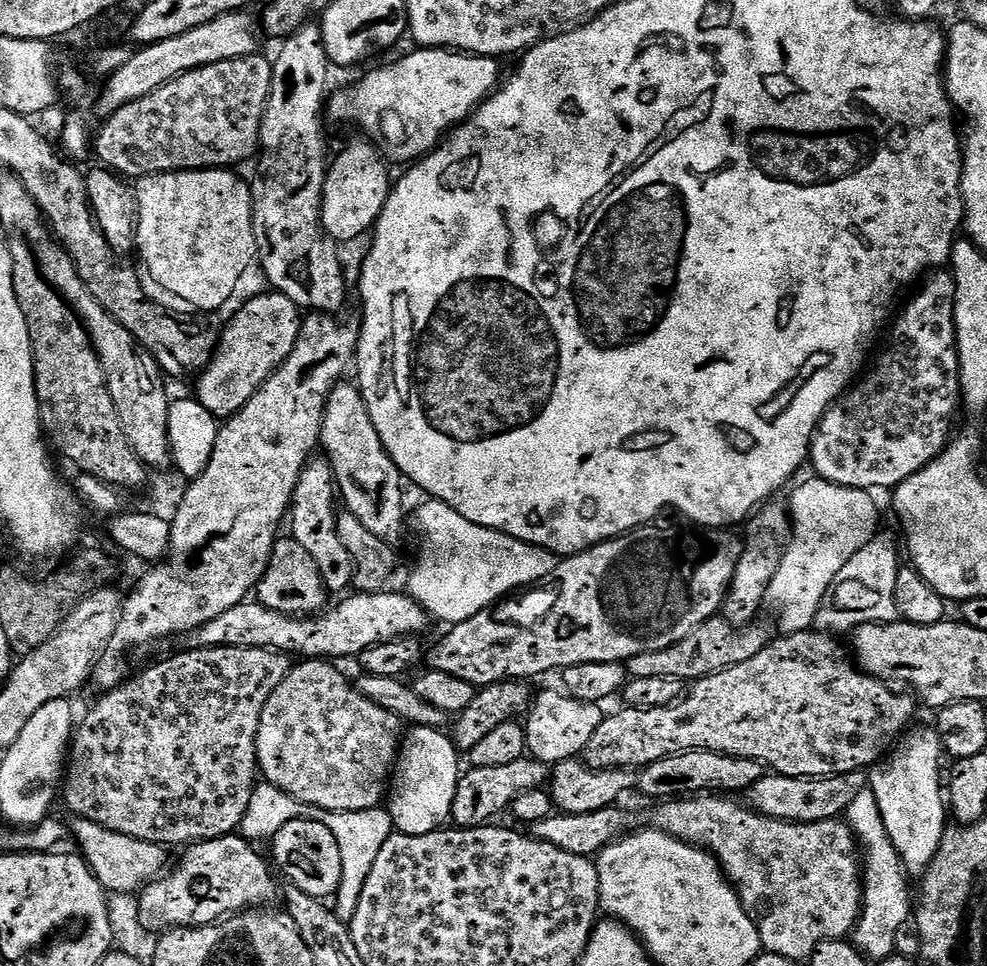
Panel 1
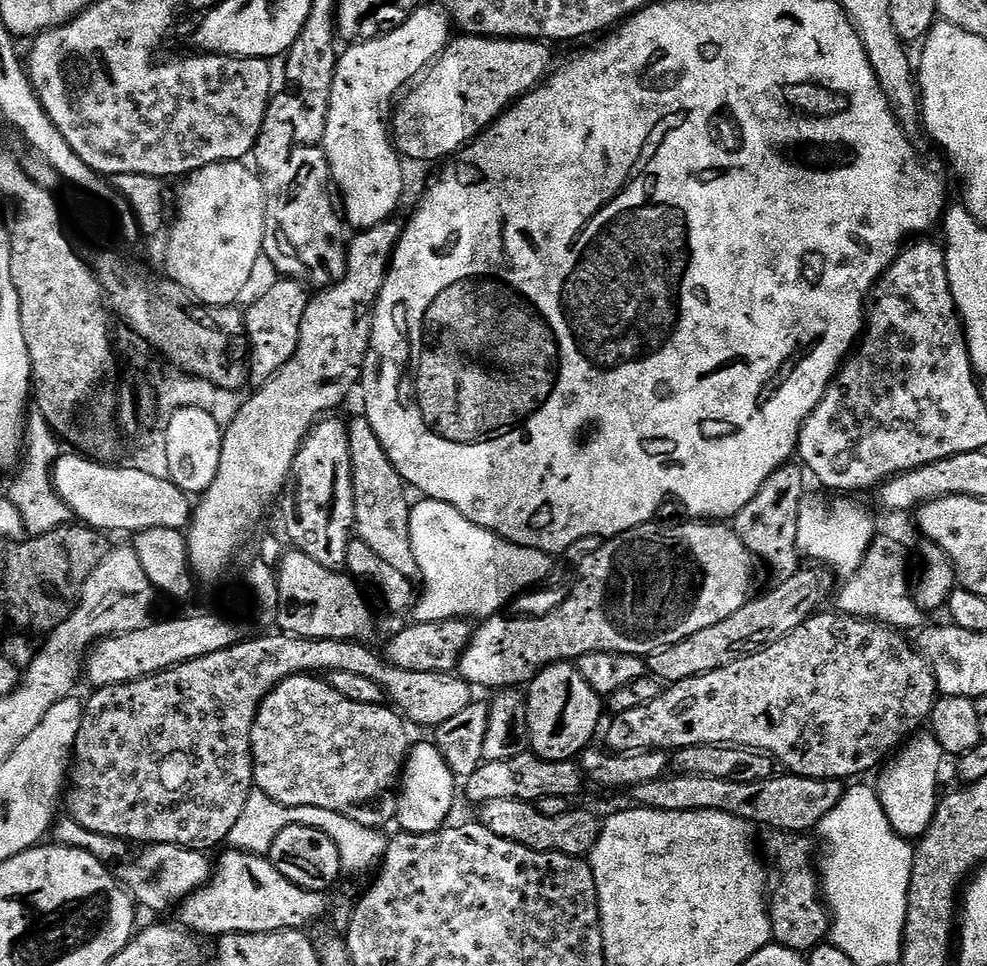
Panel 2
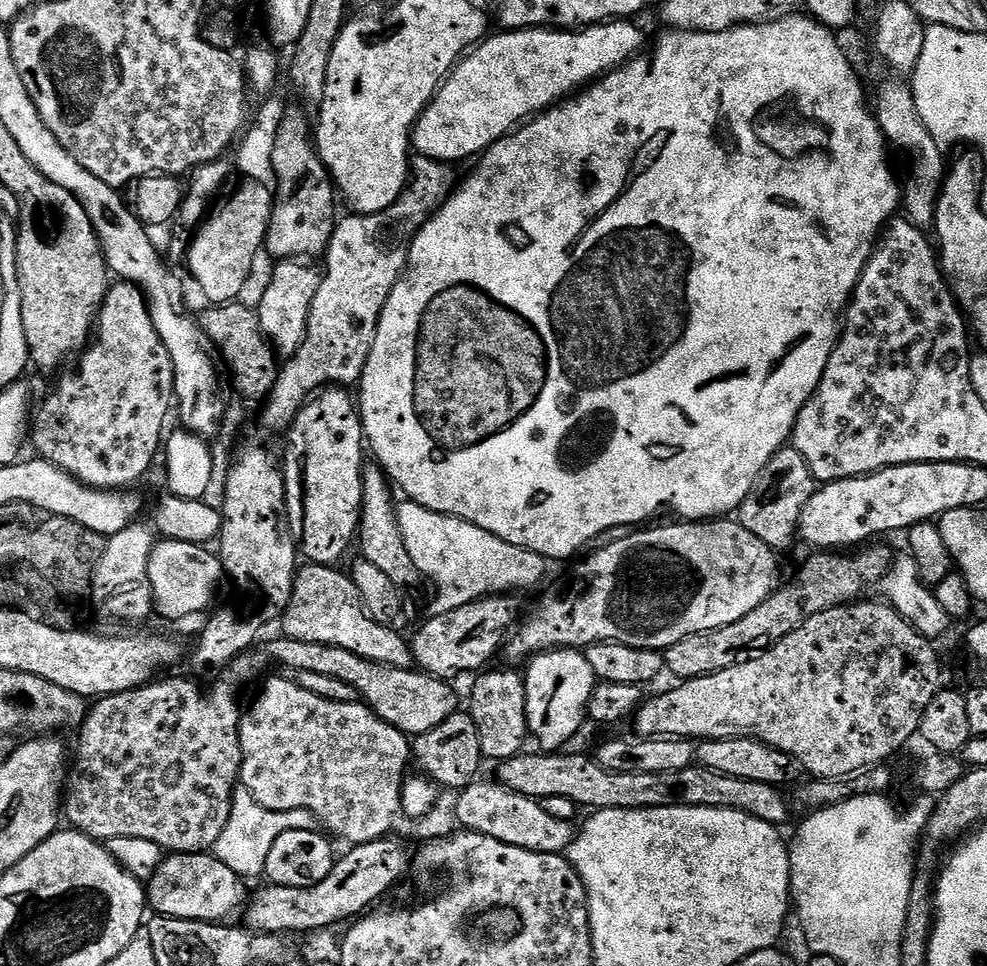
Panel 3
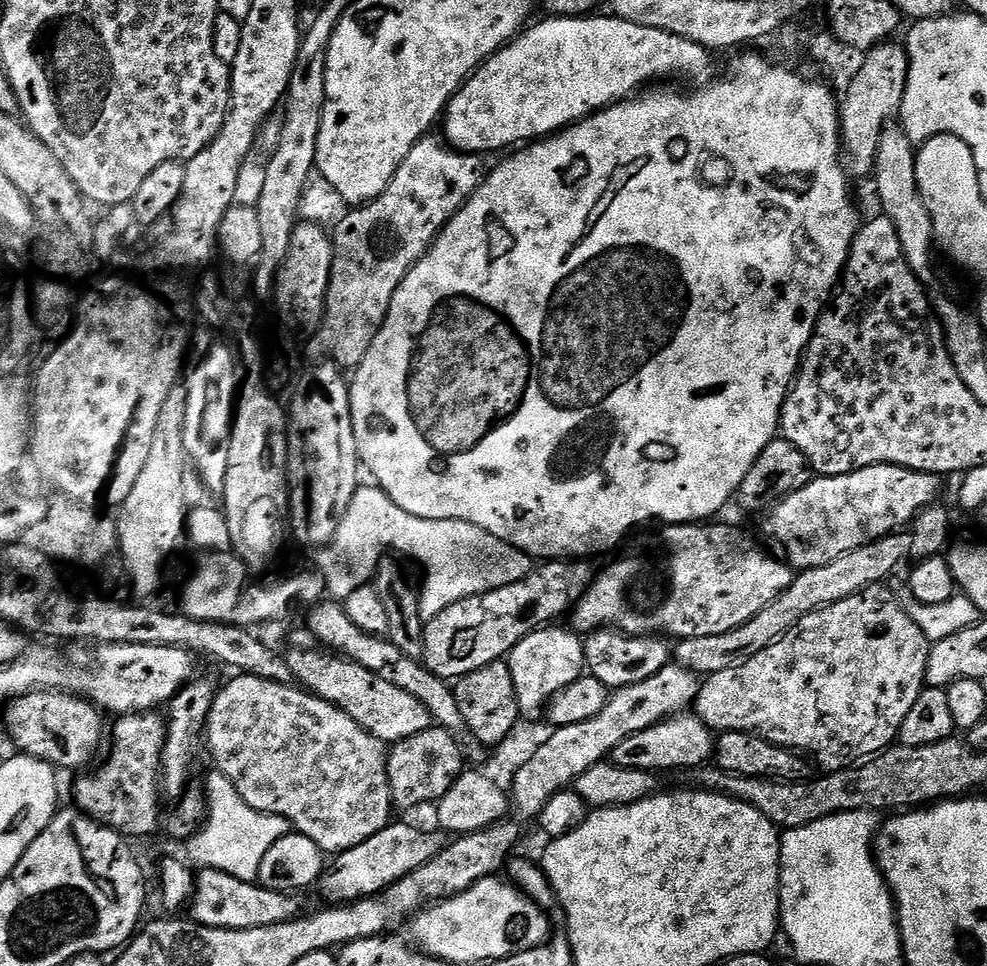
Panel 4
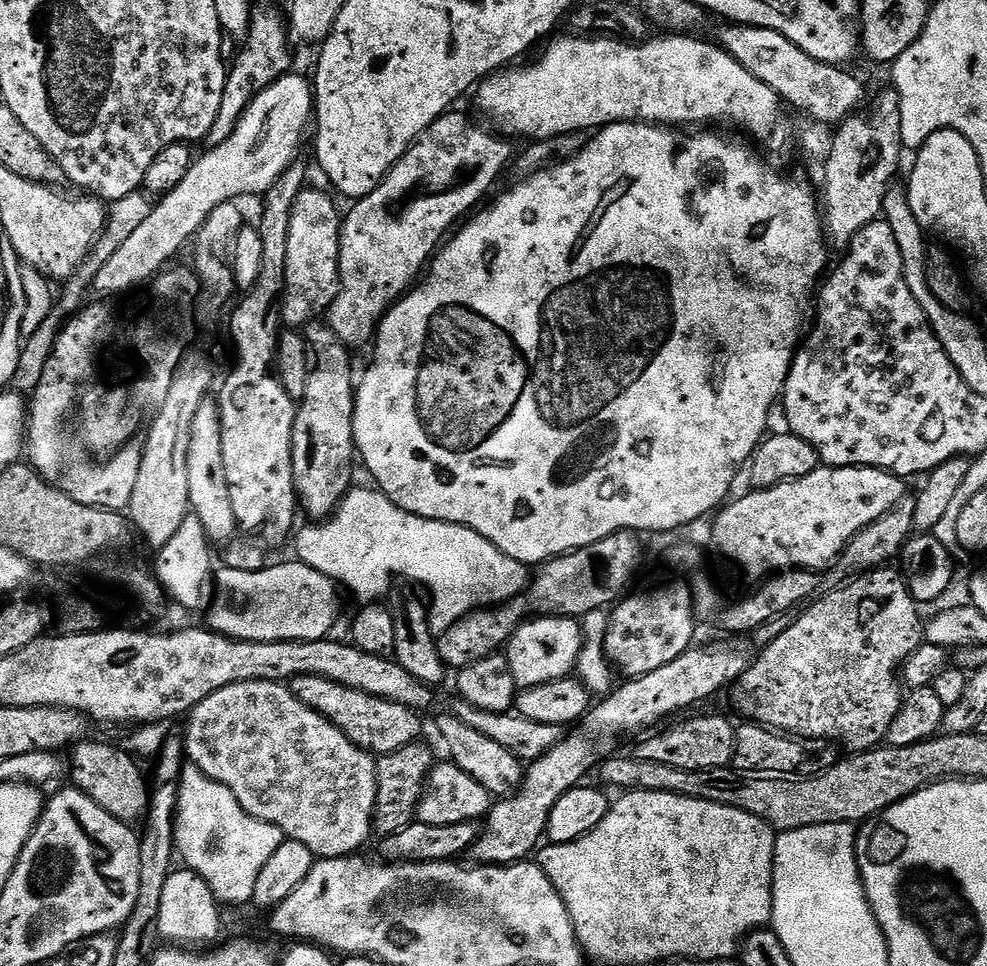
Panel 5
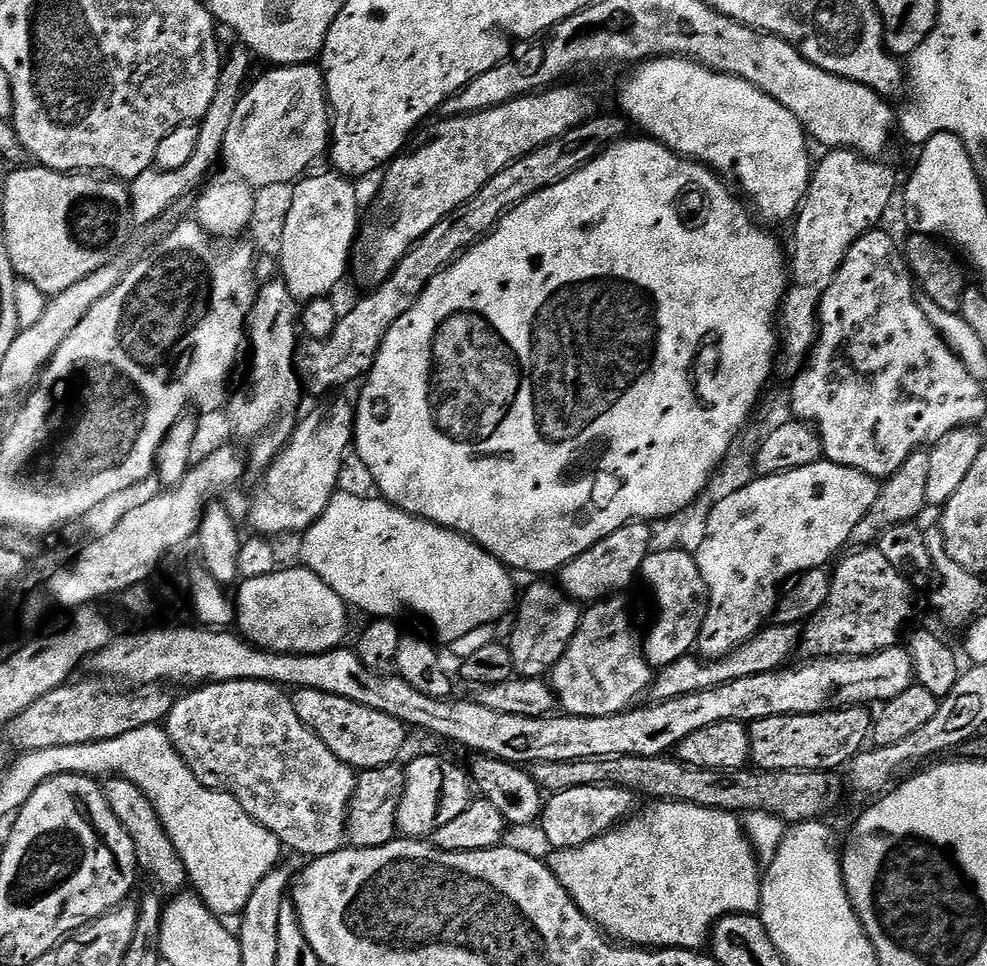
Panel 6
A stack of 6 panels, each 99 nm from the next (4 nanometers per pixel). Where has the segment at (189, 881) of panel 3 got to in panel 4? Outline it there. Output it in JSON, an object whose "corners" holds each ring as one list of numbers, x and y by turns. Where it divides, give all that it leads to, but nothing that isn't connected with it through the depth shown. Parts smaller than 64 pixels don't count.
{"corners":[[213,868,203,869,195,877,194,891,190,901,191,919,207,928,225,928,226,930,246,930,285,924,301,915,297,897,283,892,274,892,260,887,259,883,239,880,225,872]]}

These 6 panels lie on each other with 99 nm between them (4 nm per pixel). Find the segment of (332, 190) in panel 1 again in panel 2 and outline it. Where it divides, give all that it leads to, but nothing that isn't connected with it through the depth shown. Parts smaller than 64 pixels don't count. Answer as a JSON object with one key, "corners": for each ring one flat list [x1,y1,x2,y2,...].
{"corners":[[435,3,427,4,414,9,410,18,402,22,402,26,390,30,386,35,373,40,349,43,348,49,345,52,343,49,336,61,334,82,330,86,328,113,326,114,324,153,328,159,331,183,339,195,340,192,344,195,342,216,349,229,373,228,381,224,383,220,393,219,395,212,392,211,399,206,400,199,404,196,404,168,400,165,402,157,397,152,395,144,392,143,390,131,390,117,394,111,394,101,425,69,436,63,436,59,444,53,454,36,454,28,450,23,448,13]]}

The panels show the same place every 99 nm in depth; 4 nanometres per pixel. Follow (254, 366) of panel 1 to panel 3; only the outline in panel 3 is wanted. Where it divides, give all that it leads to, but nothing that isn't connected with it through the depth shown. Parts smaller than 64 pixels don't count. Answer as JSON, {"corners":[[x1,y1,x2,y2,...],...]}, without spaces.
{"corners":[[300,258,279,261,272,272,272,281,265,286,264,293,260,296,260,325,268,337,268,343,280,358,293,356,306,338,310,306,314,306,314,294,318,294,322,279,321,269,311,268,308,264,311,263]]}

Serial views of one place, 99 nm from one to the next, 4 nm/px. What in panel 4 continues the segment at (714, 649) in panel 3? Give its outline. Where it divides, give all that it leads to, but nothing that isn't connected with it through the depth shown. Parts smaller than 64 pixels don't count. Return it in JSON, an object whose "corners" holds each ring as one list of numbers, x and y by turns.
{"corners":[[897,530,888,536,878,538,866,546,853,552,842,554,834,562,817,568,805,568,797,575,795,582,766,610,754,614,750,622,738,626,734,630,726,630,726,634,710,634,706,638,686,638,680,640,674,648,675,663,686,670,707,678,722,670,730,670,750,662,754,654,762,654,774,642,778,642,795,624,802,622,811,612,830,606,834,602,842,602,842,598,857,596,867,588,874,588,885,583,887,576,892,576,904,564,904,559,912,556,912,538,907,531]]}

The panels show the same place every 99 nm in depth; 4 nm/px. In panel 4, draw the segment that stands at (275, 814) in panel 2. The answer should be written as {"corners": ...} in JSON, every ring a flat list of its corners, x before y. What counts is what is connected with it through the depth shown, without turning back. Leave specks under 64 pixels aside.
{"corners":[[219,770,213,771,213,776,208,780,208,788,212,791,210,819,203,831,191,837,186,844,188,856,193,860,191,863,200,870,213,868,239,880,259,881,262,858,266,858,266,850,270,850,274,842,288,835,288,820,251,808,242,794,238,794,232,781,227,780]]}

